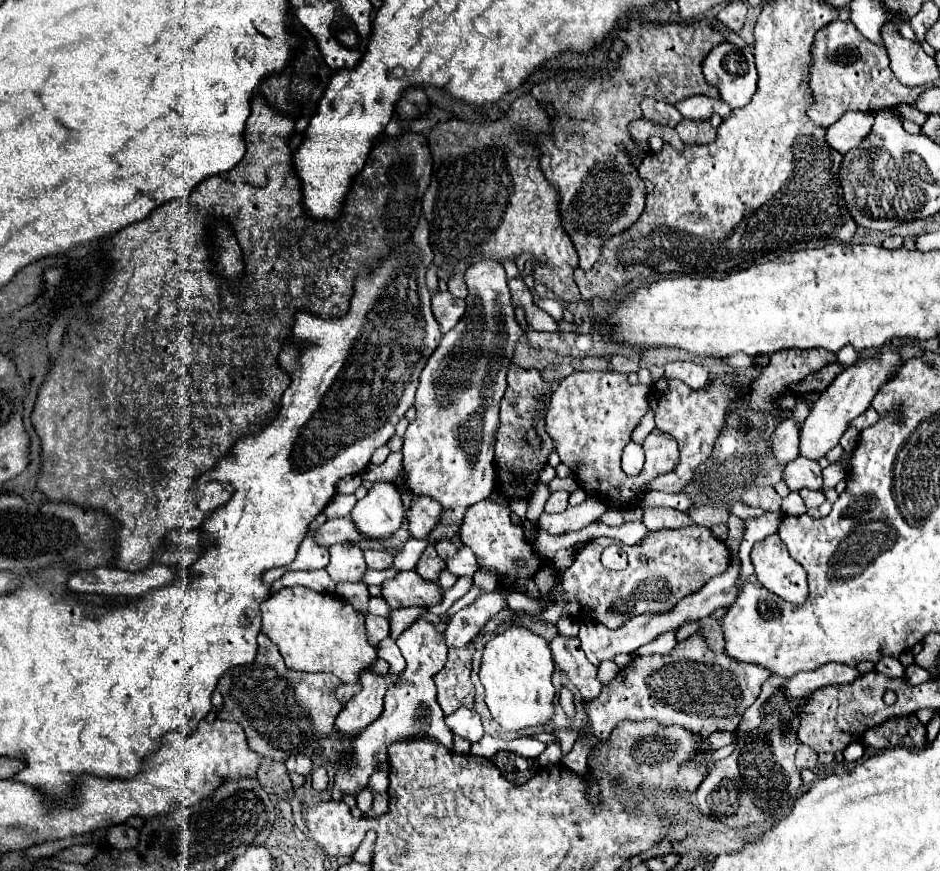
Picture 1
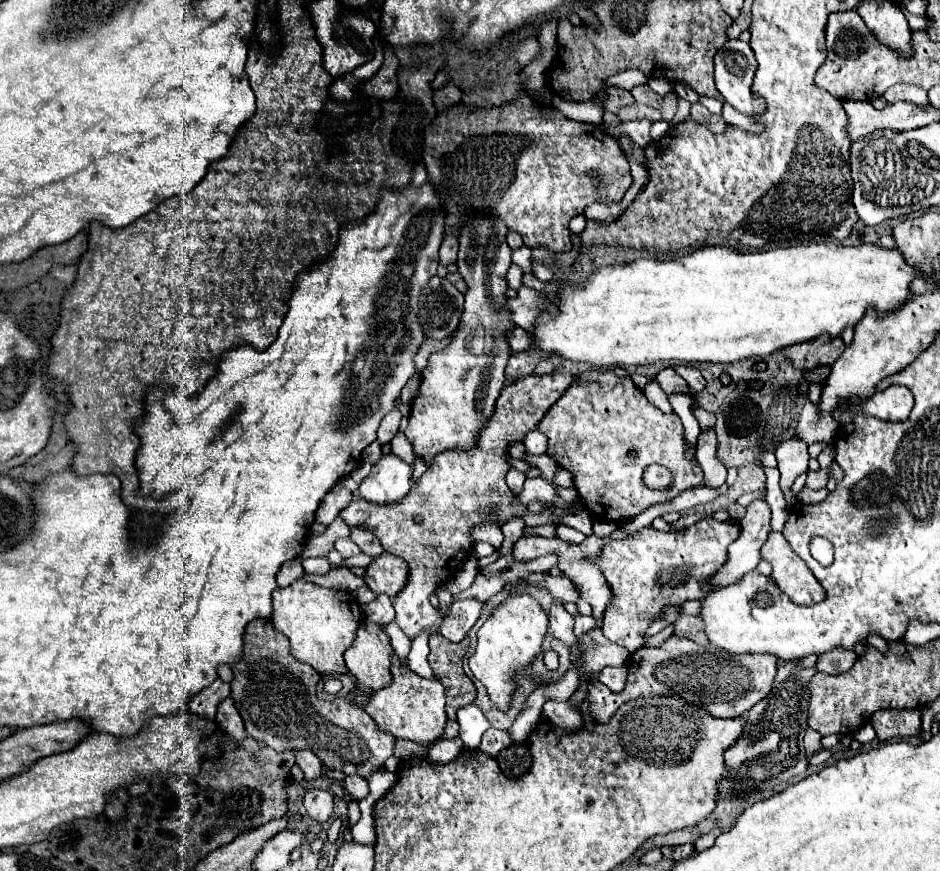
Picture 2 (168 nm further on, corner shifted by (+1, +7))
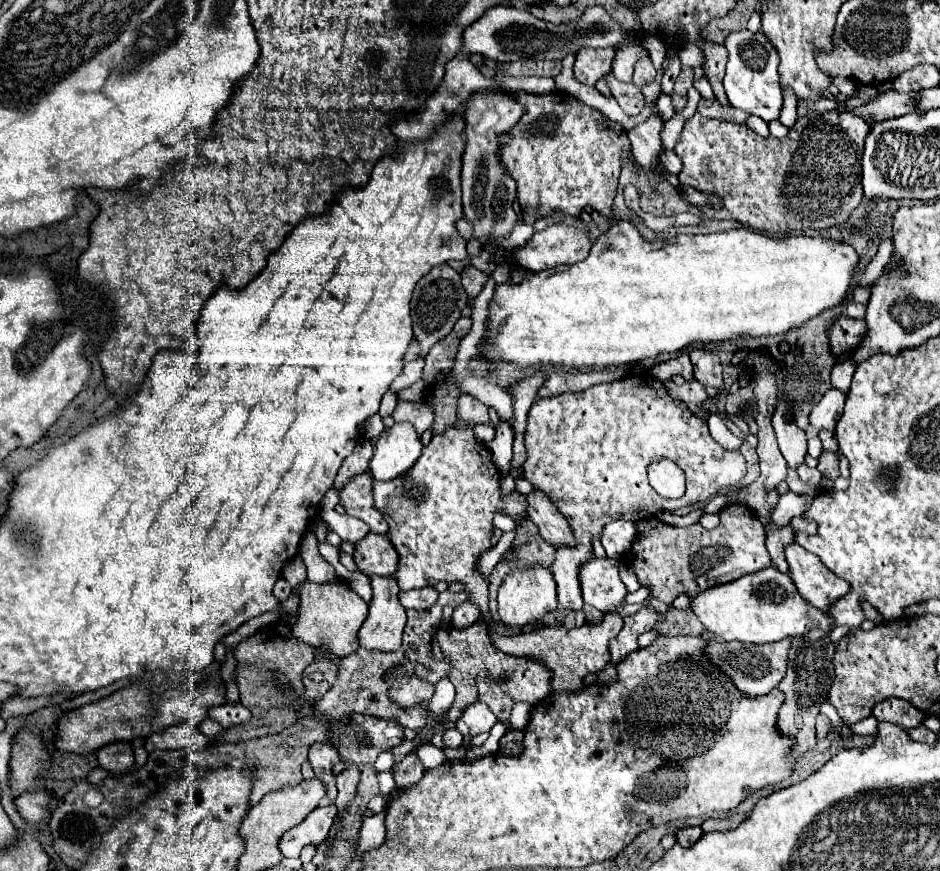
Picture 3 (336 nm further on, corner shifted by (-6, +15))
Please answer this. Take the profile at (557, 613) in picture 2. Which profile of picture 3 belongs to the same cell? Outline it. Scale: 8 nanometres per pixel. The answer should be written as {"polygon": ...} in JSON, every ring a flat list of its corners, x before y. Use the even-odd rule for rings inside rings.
{"polygon":[[648,374,648,382,642,378,642,376,628,376,628,378,622,378,622,380,614,380,612,384,596,384,596,388,588,388,584,392,576,392,576,394,560,394,560,396,552,396,552,398,540,398,532,404,530,412,528,412,528,430,524,434,524,444,526,444,526,452,528,452,528,458,524,462,524,478,536,488,536,490,542,490,548,494,548,498,554,502,554,506,560,510,560,514,568,520,570,528,572,528,572,534,574,534,574,546,556,546,556,556,554,556,554,562,552,562,552,574,556,578,556,584,558,584,558,602,560,602,560,608,570,608,570,610,580,610,584,606,584,600,580,600,580,580,578,580,578,574,580,574,580,564,584,564,584,560,592,560,594,558,594,550,592,550,592,538,600,538,602,536,602,530,608,522,612,520,632,520,632,522,638,522,638,520,644,520,644,518,652,518,656,516,658,512,672,512,672,510,678,510,678,508,684,508,684,506,694,506,694,504,704,504,708,502,712,496,716,496,718,492,726,490,726,488,734,488,740,484,740,480,744,478,746,474,746,460,744,456,738,452,738,450,726,450,722,448,708,432,708,424,706,420,698,418,696,414,690,412,690,408,682,402,676,402,666,386,656,380,654,376],[660,458,668,458,672,462,676,462,684,474,686,474,686,494,678,500,668,500,668,498,662,498,660,494,656,494,656,490,650,486,648,482,648,466,654,462,654,460,660,460]]}

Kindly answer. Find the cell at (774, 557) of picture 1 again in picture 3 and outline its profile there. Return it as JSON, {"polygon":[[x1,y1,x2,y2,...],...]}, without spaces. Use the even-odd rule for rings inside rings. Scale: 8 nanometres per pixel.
{"polygon":[[796,542,786,548,786,560,802,598,822,612,830,612,830,606,850,592,850,584,846,580,830,572,818,556,808,554]]}

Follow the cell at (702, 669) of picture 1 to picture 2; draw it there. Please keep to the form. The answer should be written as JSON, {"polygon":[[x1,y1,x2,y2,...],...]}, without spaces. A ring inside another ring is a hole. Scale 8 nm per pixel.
{"polygon":[[671,636,661,646,643,646,631,654,629,680,623,692,615,694,599,680,589,684,589,712,595,722,607,724,617,708,639,696,677,696,685,702,701,706,715,718,739,718,753,704,761,702,773,688,777,658,771,654,729,654,715,646,699,646,689,638]]}

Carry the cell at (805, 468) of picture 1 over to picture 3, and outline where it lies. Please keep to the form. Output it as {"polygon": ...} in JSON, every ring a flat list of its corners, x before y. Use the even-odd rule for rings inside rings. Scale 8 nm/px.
{"polygon":[[782,400,776,402,776,410,772,414,772,426,778,438,780,452,786,458,788,466,798,468,806,456,806,434,790,420,788,404]]}

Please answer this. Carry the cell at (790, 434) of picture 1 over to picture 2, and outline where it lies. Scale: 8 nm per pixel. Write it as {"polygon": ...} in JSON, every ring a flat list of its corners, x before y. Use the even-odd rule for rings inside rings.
{"polygon":[[805,404,803,412,799,416,797,428,795,428,795,438,805,440,805,444,813,444,813,442,827,442,833,444,835,436,837,436,837,428,839,424,833,420,831,414,819,414,817,404]]}

